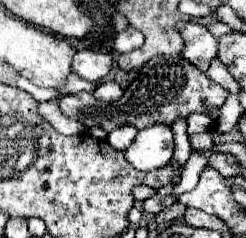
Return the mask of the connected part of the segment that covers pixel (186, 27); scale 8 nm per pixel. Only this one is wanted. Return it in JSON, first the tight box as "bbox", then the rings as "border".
{"bbox":[177,22,219,72],"border":[[[179,22],[177,28],[185,40],[183,58],[195,64],[201,72],[207,72],[211,60],[217,58],[219,38],[215,38],[205,26],[195,22]]]}

